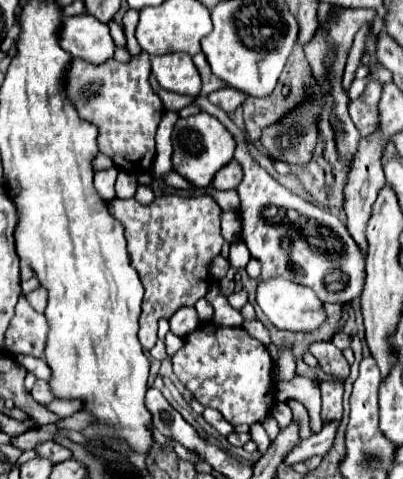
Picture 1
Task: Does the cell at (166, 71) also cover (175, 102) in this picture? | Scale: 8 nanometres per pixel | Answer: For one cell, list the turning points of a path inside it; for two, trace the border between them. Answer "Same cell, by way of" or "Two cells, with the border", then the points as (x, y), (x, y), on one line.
Two cells, with the border (151, 77), (157, 80), (161, 89), (169, 91), (169, 93), (188, 96), (198, 95)

